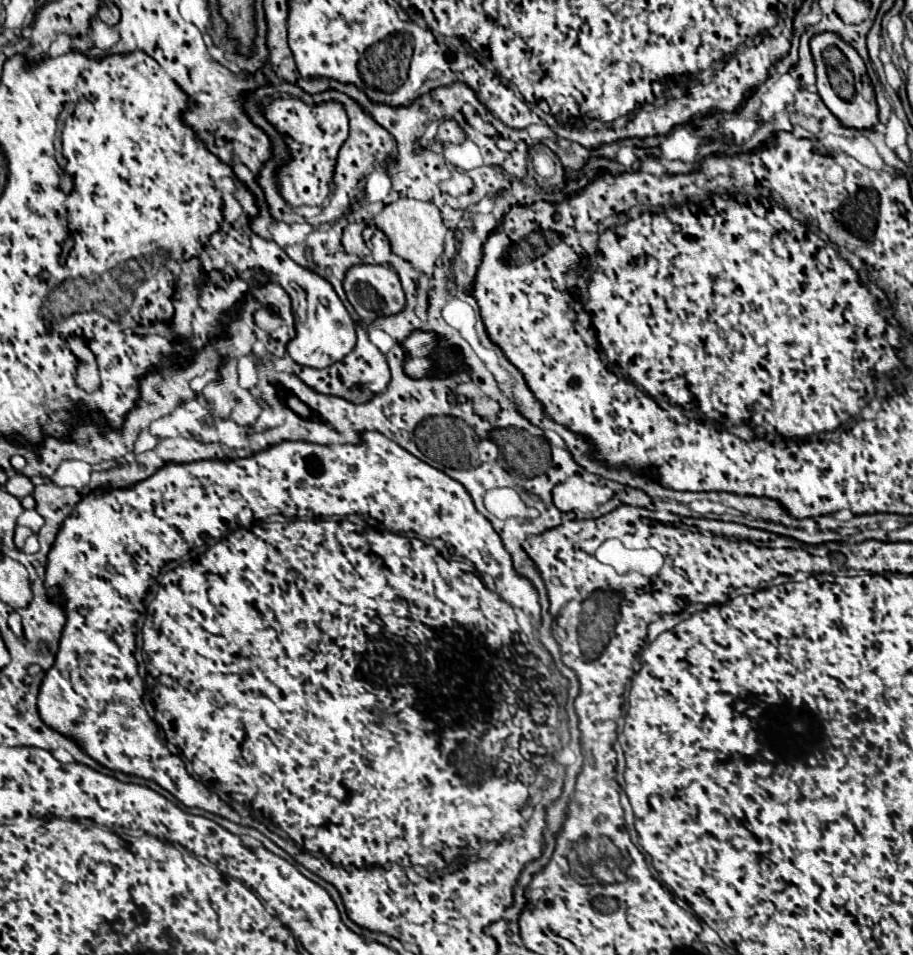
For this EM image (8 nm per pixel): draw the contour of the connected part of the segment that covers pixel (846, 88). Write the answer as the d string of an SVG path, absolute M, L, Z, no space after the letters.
M823 32L811 40L811 54L817 66L817 88L825 106L831 114L845 126L855 130L875 130L879 124L879 108L875 102L875 92L867 76L861 56L845 44L839 36Z

